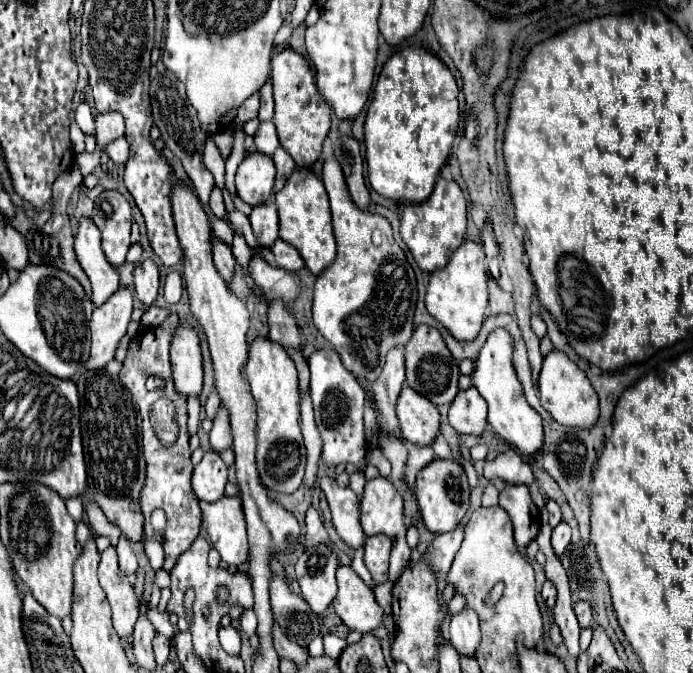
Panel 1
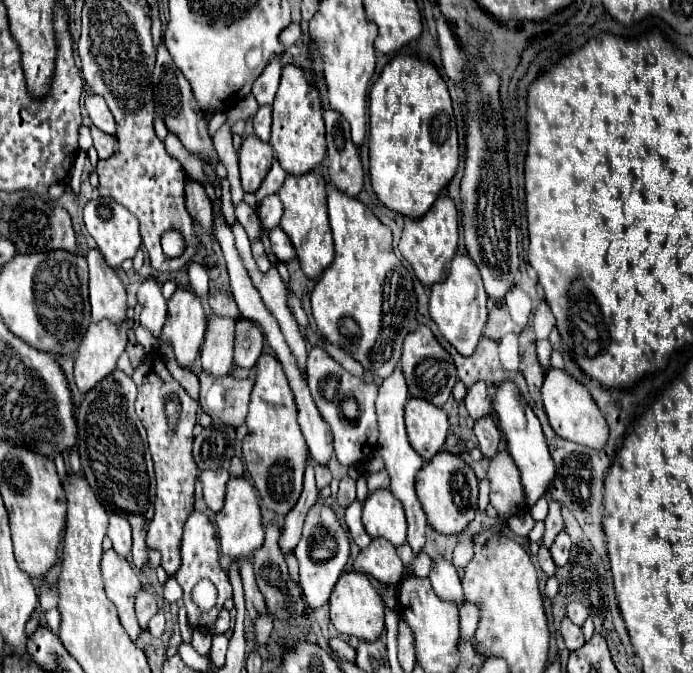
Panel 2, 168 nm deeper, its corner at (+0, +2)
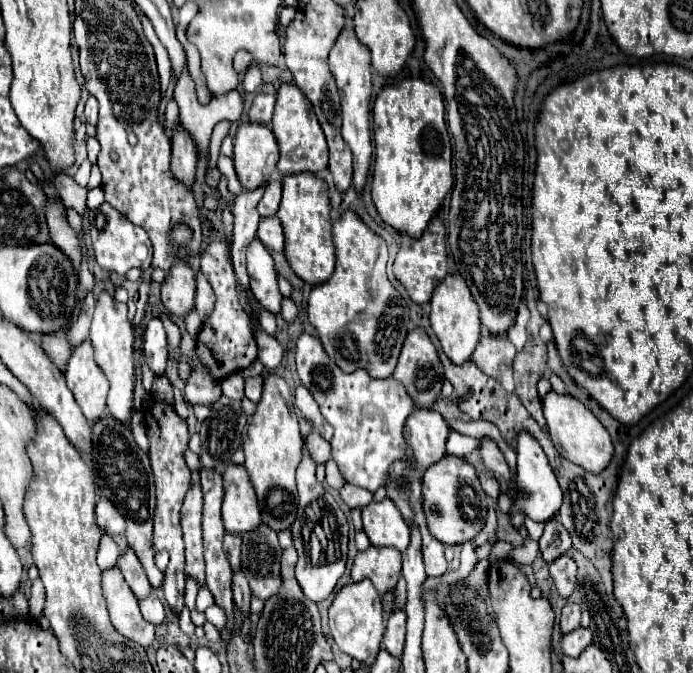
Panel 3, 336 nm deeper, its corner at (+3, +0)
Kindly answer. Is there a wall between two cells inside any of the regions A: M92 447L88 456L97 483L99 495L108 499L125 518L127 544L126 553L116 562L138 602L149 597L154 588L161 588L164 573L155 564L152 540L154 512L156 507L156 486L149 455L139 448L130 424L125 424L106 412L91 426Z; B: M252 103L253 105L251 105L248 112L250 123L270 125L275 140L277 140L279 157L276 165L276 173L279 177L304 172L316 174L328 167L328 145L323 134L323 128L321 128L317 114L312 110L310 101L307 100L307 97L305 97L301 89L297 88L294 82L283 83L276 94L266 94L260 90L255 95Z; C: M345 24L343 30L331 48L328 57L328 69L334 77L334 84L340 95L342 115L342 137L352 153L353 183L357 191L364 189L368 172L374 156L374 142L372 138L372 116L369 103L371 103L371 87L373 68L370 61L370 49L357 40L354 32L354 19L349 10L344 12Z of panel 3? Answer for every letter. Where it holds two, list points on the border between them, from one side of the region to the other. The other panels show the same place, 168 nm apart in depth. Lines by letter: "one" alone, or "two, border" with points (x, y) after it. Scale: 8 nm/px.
A: two, border (128, 548), (134, 553), (146, 577), (154, 587)
B: two, border (276, 94), (273, 109), (271, 124)
C: one

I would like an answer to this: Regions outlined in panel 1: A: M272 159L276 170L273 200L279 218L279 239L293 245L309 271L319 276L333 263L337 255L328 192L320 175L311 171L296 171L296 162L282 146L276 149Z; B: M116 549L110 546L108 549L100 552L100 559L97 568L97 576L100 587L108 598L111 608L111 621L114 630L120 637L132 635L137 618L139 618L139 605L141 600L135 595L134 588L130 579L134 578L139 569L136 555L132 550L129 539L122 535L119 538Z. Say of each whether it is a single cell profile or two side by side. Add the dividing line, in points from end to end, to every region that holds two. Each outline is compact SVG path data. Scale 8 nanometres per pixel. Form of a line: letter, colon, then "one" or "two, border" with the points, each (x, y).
A: two, border (295, 170), (284, 181), (282, 188), (274, 194)
B: two, border (116, 549), (118, 567), (130, 578)

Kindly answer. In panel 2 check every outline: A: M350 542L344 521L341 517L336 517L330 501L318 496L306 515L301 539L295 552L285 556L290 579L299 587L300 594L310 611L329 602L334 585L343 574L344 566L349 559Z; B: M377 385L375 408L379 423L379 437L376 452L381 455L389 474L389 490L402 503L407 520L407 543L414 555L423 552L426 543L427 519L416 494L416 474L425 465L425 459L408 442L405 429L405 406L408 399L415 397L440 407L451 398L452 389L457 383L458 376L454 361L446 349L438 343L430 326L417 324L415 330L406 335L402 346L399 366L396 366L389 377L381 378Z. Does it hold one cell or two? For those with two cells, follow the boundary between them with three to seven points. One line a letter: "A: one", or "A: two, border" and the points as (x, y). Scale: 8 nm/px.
A: two, border (294, 552), (293, 554), (298, 566), (298, 584), (303, 591), (303, 595)
B: two, border (398, 366), (401, 368), (409, 397)

